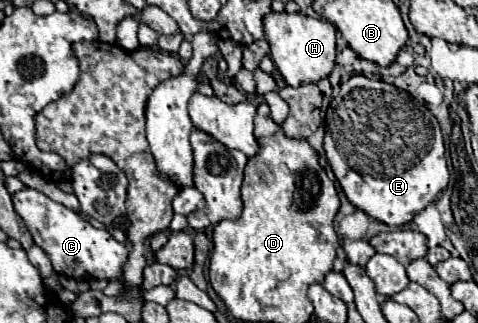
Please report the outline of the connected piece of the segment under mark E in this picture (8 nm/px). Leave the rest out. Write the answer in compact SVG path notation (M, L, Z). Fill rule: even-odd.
M354 74L342 86L358 86L358 104L346 104L344 92L340 92L346 114L336 114L328 108L326 158L346 198L358 210L388 226L404 226L448 186L450 172L440 124L426 104L382 80Z

